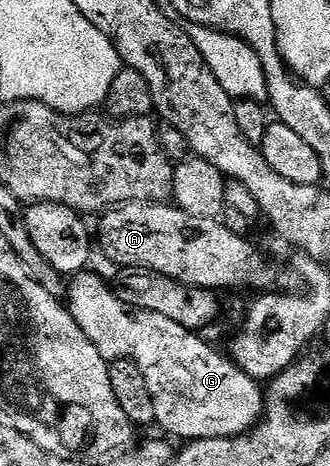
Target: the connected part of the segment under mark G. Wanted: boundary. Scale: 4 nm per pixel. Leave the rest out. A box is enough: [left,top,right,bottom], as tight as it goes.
[66,270,265,442]

